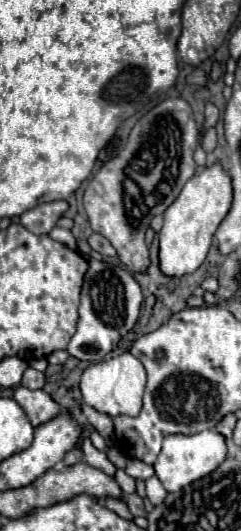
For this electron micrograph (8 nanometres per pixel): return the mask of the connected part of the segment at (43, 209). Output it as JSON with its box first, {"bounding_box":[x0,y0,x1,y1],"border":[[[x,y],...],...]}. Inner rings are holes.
{"bounding_box":[21,200,69,234],"border":[[[65,200],[39,204],[21,214],[21,224],[33,234],[49,234],[51,228],[57,224],[57,220],[67,212],[67,208],[69,204]]]}

